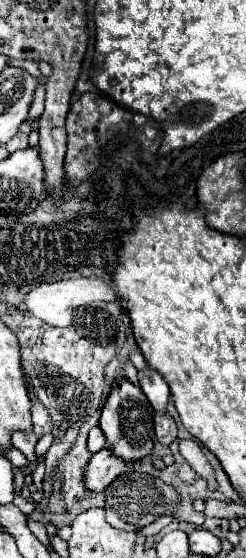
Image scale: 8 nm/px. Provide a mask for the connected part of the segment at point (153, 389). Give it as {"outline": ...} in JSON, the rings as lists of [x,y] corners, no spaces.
{"outline":[[[145,371],[145,373],[139,373],[139,381],[155,413],[167,413],[169,385],[165,383],[165,379],[157,371]]]}

